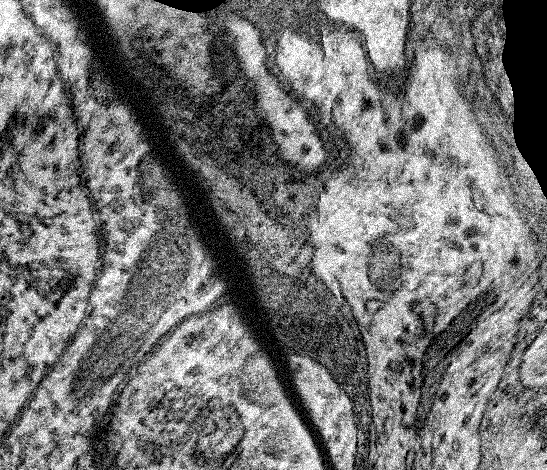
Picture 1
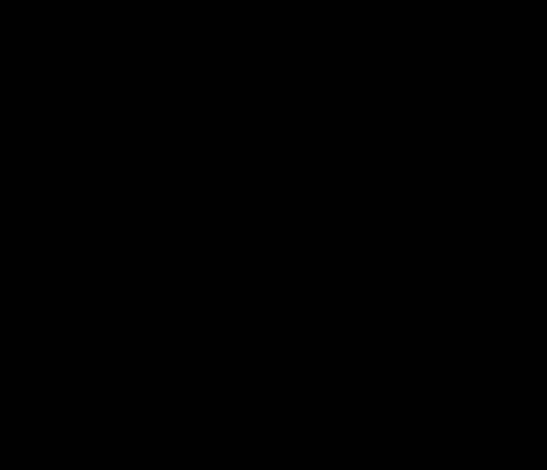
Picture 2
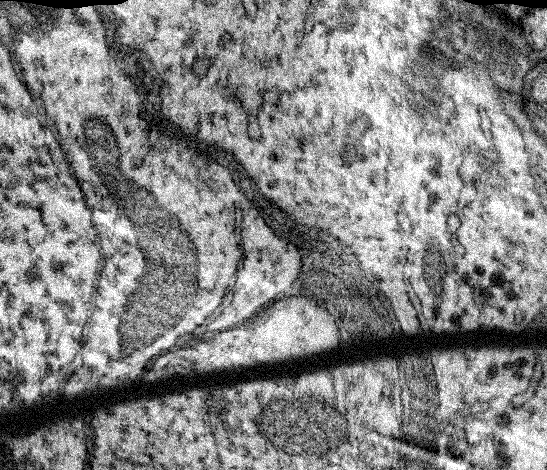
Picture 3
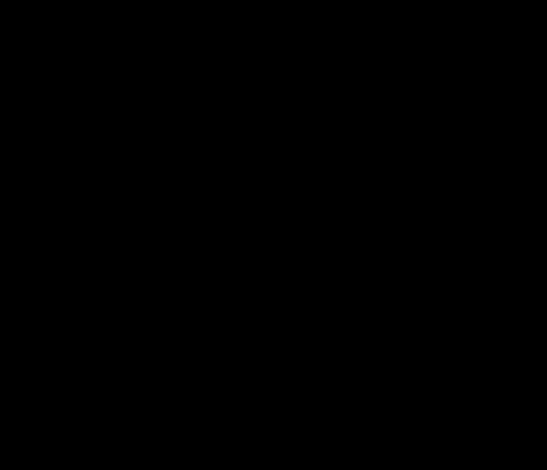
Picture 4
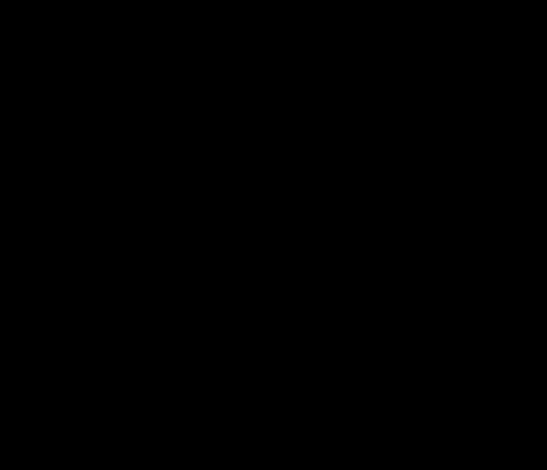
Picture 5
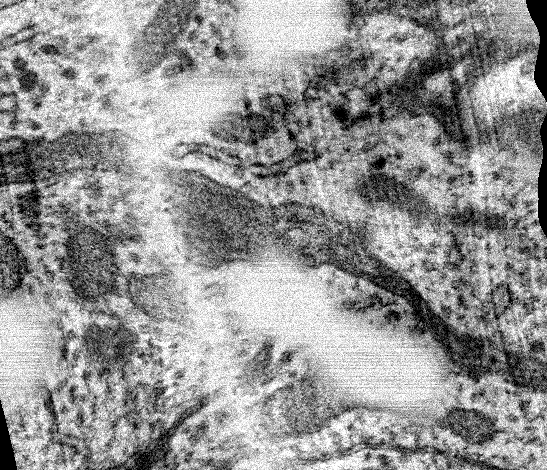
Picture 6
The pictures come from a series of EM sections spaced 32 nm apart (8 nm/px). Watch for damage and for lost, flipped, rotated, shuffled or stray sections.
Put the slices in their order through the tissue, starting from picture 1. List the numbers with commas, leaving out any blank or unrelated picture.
1, 6, 3

